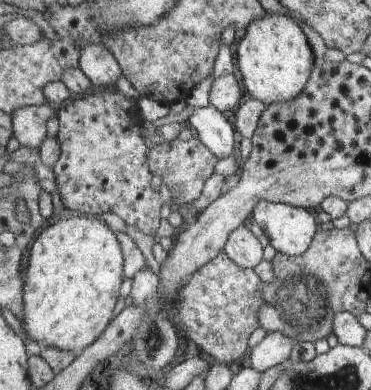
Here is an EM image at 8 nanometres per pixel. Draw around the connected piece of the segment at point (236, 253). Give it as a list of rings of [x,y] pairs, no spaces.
[[[245,225],[231,234],[224,252],[233,262],[244,268],[255,268],[263,261],[263,246]]]

